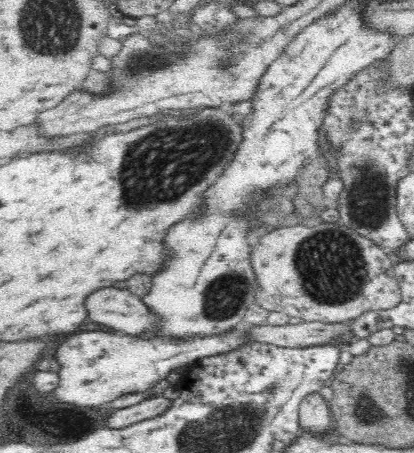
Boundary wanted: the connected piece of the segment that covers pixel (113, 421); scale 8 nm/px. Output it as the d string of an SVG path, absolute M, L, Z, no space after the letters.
M148 397L135 405L120 408L114 412L107 419L108 428L126 428L126 426L132 426L132 424L143 420L158 418L160 414L164 414L173 404L175 402L166 397Z

